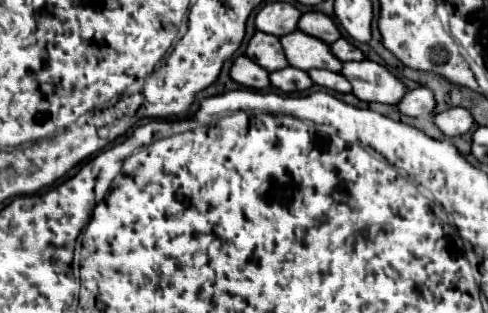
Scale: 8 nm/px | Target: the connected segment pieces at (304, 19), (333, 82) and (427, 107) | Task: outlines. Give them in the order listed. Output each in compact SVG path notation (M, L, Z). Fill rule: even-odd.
M318 11L304 13L298 21L298 31L312 35L312 37L324 41L324 43L332 43L340 37L336 23L330 17L326 17L324 13L318 13Z
M310 69L308 75L320 87L326 87L326 89L332 89L338 93L350 93L352 91L348 79L344 79L340 73L332 73L332 71L324 71L324 69Z
M418 87L414 91L408 91L404 95L404 99L400 99L398 111L402 115L408 115L408 117L424 117L424 115L430 115L434 111L434 105L436 103L434 103L432 91Z

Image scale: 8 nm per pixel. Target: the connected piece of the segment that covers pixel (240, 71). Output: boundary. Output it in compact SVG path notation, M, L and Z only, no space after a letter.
M236 57L232 67L230 67L230 77L238 85L246 89L266 89L270 87L268 81L268 71L260 69L254 61L248 61L248 57Z

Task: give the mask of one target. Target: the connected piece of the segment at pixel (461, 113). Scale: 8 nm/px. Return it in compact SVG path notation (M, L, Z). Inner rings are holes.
M452 107L448 111L436 113L432 123L446 137L456 137L456 135L468 133L472 129L472 115L466 109L462 109L462 107Z

